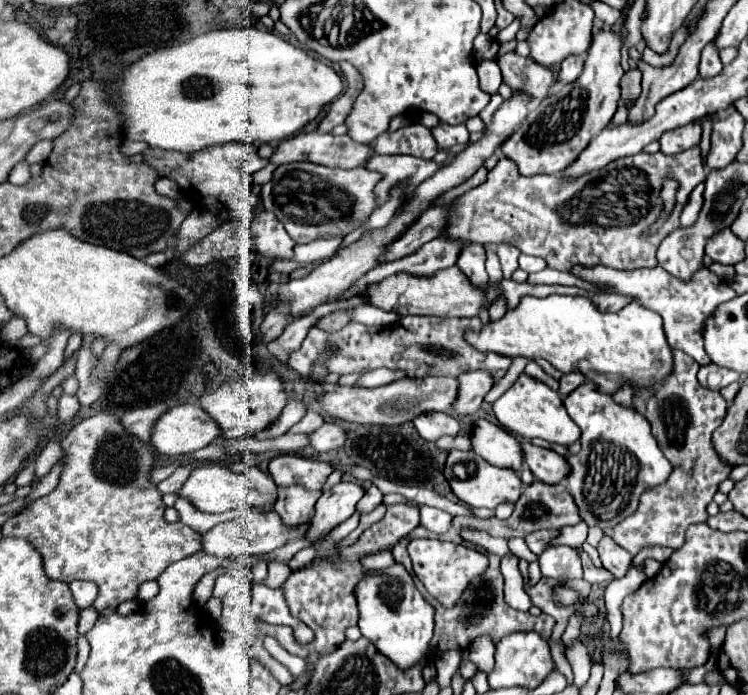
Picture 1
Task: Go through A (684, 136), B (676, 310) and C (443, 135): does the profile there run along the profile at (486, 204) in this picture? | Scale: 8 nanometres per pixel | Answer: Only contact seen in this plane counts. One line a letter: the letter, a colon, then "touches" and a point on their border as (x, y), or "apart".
A: touches (679, 152)
B: touches (611, 267)
C: apart

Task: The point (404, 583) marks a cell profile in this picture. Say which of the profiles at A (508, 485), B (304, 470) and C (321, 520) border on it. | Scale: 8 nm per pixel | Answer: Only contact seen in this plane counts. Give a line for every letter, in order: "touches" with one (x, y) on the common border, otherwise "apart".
A: apart
B: apart
C: apart

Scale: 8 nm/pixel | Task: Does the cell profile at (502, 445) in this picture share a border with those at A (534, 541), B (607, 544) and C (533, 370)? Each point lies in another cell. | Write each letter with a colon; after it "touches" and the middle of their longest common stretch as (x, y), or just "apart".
A: apart
B: apart
C: apart

